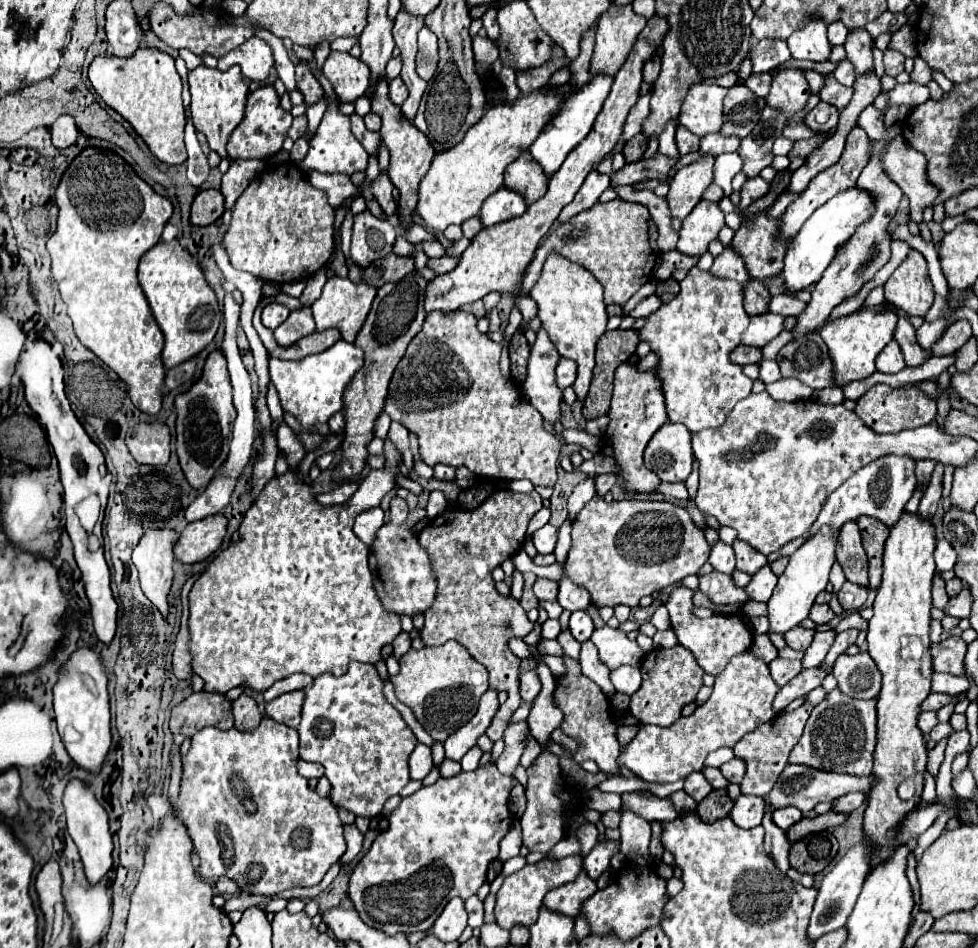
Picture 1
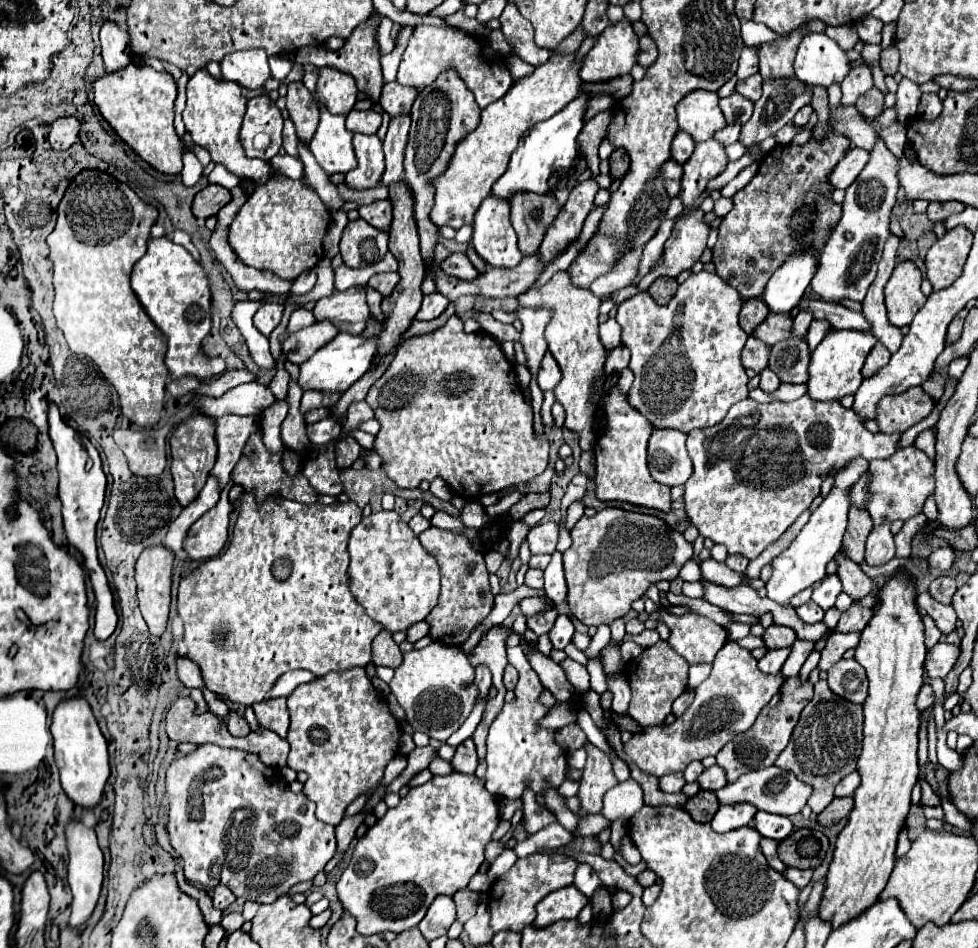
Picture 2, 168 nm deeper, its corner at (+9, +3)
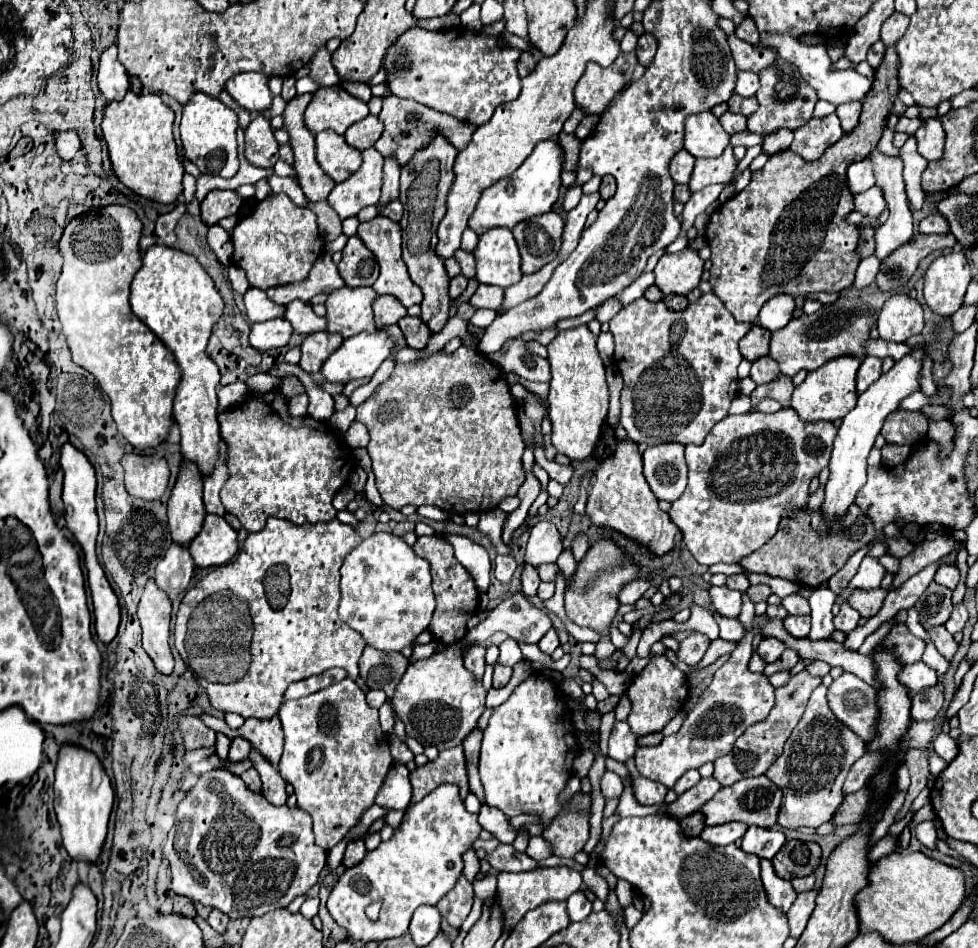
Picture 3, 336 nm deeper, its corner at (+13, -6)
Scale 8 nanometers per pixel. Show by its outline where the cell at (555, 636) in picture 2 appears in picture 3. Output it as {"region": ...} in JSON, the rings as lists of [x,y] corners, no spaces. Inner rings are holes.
{"region":[[[556,628],[548,630],[548,632],[546,632],[546,636],[538,642],[538,646],[540,646],[540,650],[542,650],[542,652],[552,654],[552,652],[560,646],[560,638],[558,638],[558,634],[556,634]]]}

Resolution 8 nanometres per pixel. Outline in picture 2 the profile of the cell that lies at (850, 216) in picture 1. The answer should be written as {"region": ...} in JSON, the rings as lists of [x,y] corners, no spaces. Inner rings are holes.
{"region":[[[812,251],[788,257],[784,265],[770,277],[762,301],[768,305],[772,313],[792,311],[806,293],[814,273],[816,273],[816,259]]]}

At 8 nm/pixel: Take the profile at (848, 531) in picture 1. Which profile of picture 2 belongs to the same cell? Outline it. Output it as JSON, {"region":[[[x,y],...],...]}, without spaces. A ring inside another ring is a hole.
{"region":[[[840,553],[836,555],[836,561],[838,561],[838,577],[842,581],[844,593],[848,593],[856,601],[872,593],[874,581],[860,569],[860,565],[856,565],[846,555],[840,555]]]}

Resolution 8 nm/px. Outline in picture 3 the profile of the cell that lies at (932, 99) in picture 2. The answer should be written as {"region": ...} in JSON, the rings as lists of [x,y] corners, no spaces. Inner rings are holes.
{"region":[[[924,118],[920,130],[914,134],[918,142],[918,152],[926,160],[938,160],[944,150],[944,128],[938,118]]]}

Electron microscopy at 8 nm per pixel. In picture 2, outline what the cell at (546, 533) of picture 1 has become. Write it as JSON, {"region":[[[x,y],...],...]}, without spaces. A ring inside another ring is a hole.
{"region":[[[554,521],[548,523],[538,523],[530,529],[528,533],[528,545],[530,551],[536,553],[552,553],[556,549],[558,543],[558,535],[560,535],[560,525]]]}

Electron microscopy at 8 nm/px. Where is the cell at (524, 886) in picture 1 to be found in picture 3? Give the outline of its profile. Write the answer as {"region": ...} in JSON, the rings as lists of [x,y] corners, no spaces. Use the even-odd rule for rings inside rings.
{"region":[[[556,866],[556,868],[538,868],[532,872],[500,872],[498,874],[498,894],[496,902],[502,910],[504,918],[504,932],[512,932],[514,926],[524,918],[528,910],[534,910],[542,906],[544,902],[550,900],[566,900],[572,892],[580,890],[584,886],[580,872],[566,868],[566,866]]]}

